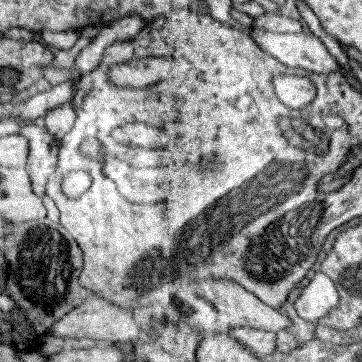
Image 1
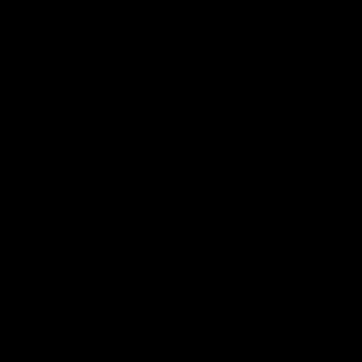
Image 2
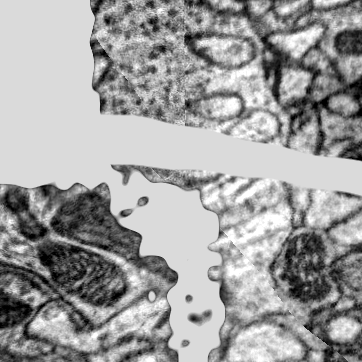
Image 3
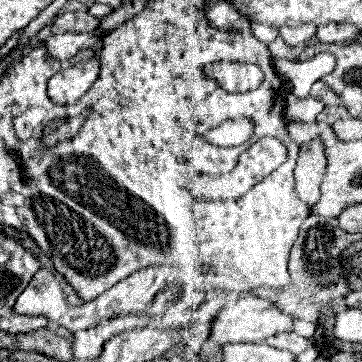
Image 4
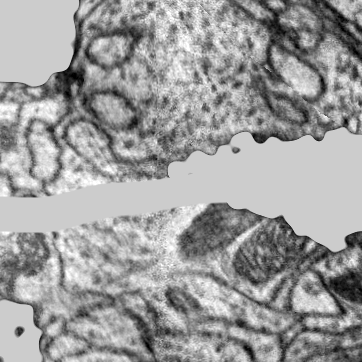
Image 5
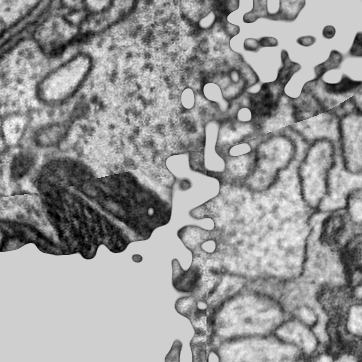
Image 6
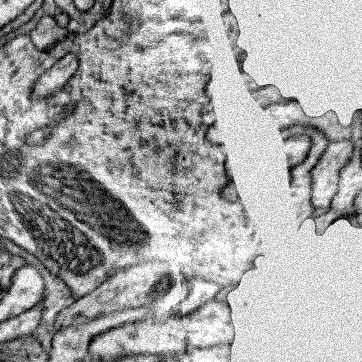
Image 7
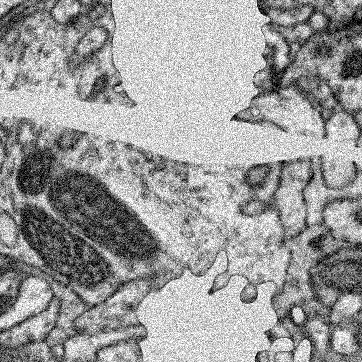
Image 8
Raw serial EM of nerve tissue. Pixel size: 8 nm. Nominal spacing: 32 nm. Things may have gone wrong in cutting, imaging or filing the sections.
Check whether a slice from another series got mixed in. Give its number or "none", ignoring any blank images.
none

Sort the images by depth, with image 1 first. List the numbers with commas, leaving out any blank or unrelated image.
1, 3, 4, 5, 6, 7, 8

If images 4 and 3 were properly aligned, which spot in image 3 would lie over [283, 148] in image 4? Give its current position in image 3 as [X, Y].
[274, 123]

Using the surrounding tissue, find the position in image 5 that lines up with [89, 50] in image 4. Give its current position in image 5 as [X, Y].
[282, 44]

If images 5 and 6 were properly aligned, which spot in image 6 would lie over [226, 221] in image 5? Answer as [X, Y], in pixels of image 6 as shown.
[139, 210]

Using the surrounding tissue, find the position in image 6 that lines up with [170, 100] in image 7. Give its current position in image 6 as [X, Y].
[172, 101]

